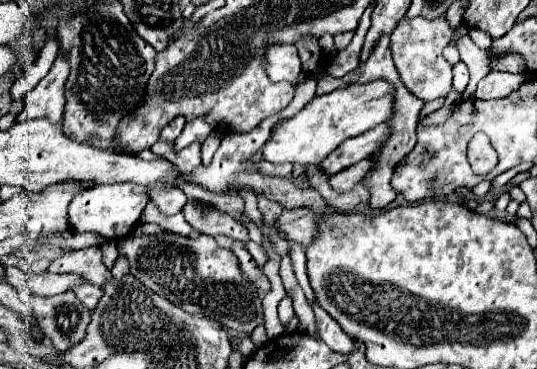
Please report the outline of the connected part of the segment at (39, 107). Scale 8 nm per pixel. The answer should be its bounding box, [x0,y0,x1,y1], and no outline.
[16,50,70,122]

